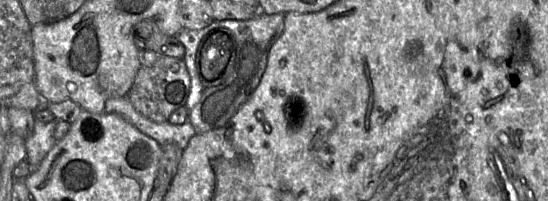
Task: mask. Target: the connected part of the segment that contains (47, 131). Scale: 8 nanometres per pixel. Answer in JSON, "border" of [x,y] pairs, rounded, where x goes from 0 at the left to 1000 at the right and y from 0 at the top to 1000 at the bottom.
{"border":[[[64,597],[58,667],[47,692],[49,806],[55,821],[55,861],[66,851],[78,791],[102,716],[99,657],[106,597],[89,612]]]}

